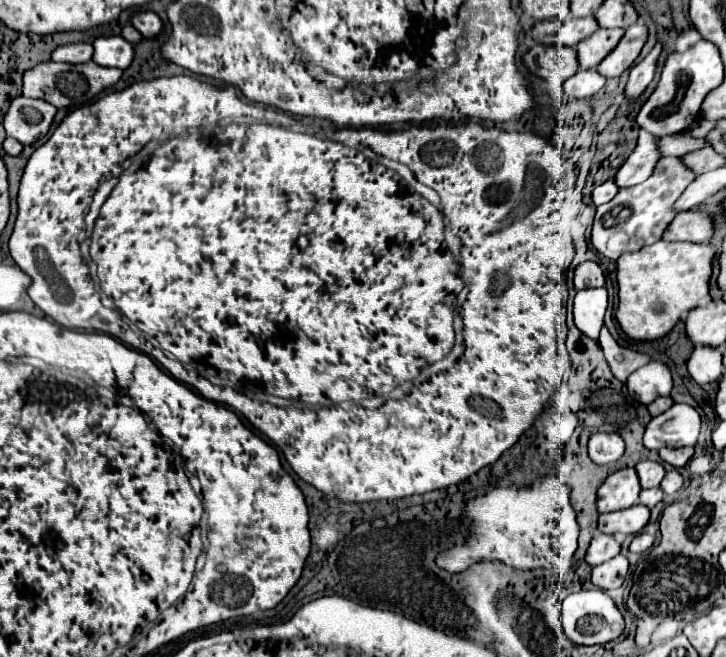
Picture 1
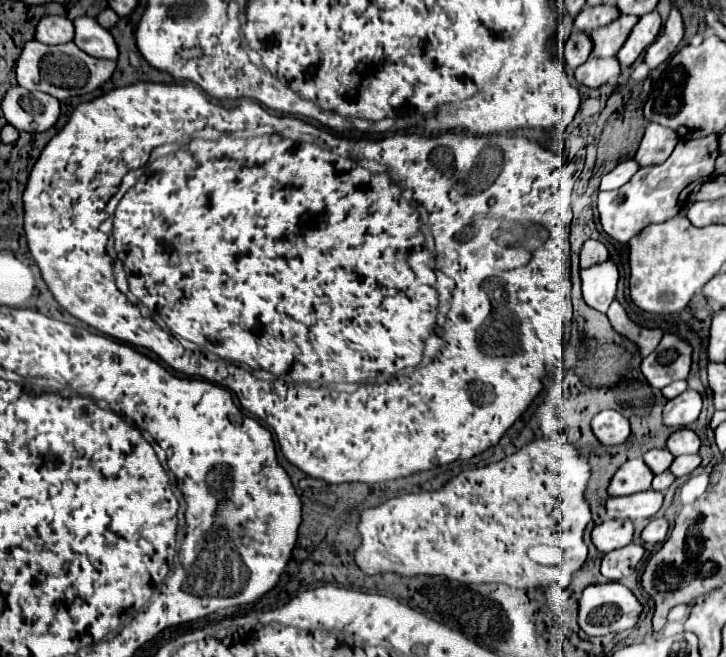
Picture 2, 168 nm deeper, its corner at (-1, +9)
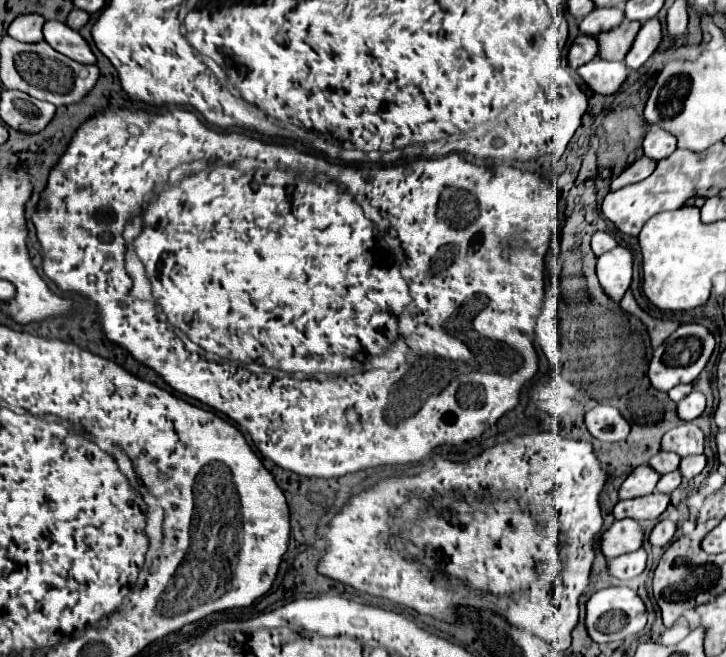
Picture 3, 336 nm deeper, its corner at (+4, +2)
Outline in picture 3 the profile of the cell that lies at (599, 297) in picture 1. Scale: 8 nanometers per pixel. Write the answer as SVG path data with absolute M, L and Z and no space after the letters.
M616 246L598 258L596 276L600 288L610 302L620 302L632 280L632 254L624 246Z

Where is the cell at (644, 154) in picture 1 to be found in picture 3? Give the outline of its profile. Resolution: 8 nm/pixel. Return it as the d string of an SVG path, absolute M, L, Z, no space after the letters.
M650 130L644 136L644 156L652 156L652 160L668 158L676 150L676 138L664 130Z

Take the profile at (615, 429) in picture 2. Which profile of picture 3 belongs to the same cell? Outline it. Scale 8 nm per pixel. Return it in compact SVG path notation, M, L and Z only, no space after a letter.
M596 406L586 414L588 432L602 442L620 442L628 436L630 424L612 406Z

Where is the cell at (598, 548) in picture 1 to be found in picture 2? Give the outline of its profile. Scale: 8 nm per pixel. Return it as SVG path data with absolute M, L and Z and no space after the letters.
M605 519L601 525L593 529L593 545L601 553L609 553L613 549L625 547L633 541L633 523L629 519Z

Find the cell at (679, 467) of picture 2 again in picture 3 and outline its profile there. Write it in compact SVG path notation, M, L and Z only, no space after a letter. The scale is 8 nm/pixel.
M700 454L700 456L688 456L688 458L682 458L682 460L680 460L680 474L682 474L686 480L690 480L690 478L694 478L696 474L700 474L704 466L706 466L704 454Z

